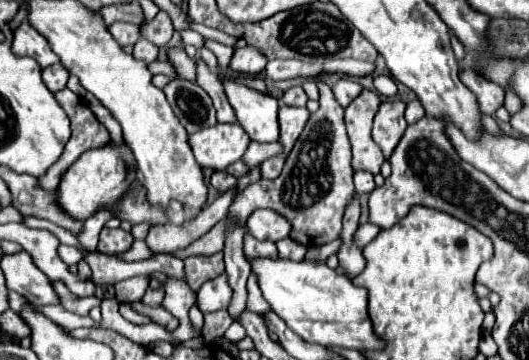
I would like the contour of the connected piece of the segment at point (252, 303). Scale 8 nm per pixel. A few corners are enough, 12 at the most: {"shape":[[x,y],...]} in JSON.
{"shape":[[253,274],[247,280],[247,310],[258,314],[271,311],[257,290]]}

